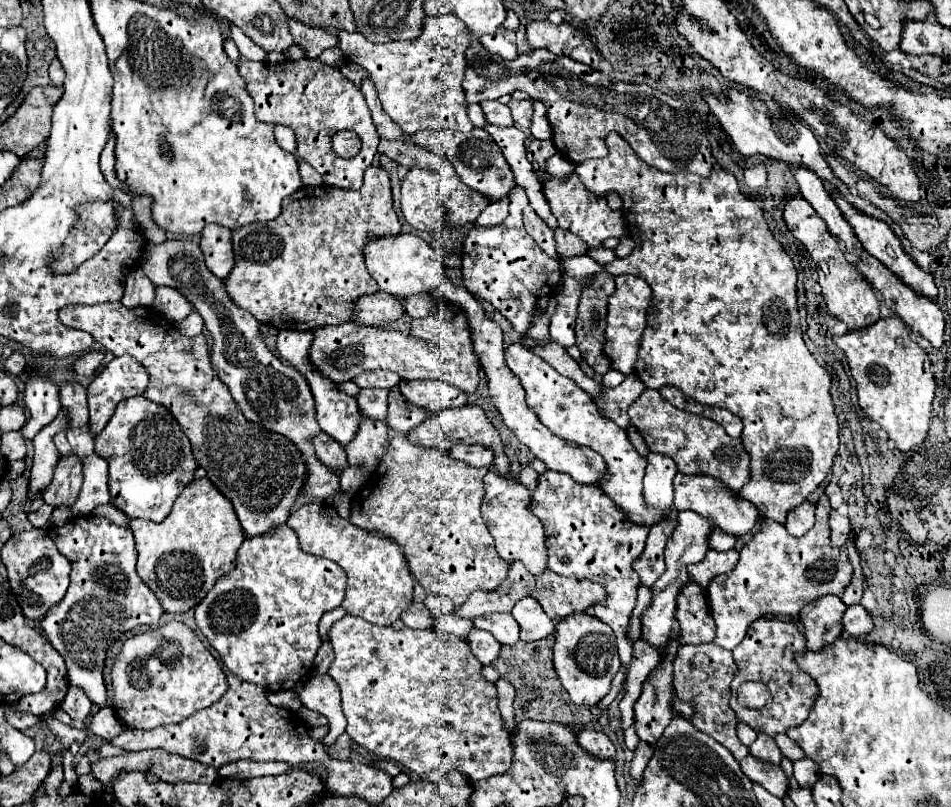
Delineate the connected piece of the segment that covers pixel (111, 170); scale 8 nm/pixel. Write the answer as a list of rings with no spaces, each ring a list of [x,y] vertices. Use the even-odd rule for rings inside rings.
[[[111,134],[107,145],[105,145],[105,149],[103,149],[103,153],[100,156],[100,169],[103,171],[103,175],[105,175],[105,179],[107,179],[107,183],[113,187],[113,189],[121,189],[121,191],[125,191],[127,187],[117,179],[117,175],[115,175],[115,138]]]

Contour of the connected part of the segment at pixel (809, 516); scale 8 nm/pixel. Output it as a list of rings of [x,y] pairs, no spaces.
[[[809,501],[801,503],[787,515],[787,531],[793,537],[805,535],[813,527],[813,523],[815,523],[815,507]]]

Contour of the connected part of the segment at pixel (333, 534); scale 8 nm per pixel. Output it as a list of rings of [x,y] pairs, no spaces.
[[[307,503],[299,507],[289,515],[287,525],[291,525],[291,529],[299,535],[303,551],[327,557],[345,569],[347,593],[341,607],[349,615],[361,617],[379,627],[387,627],[399,621],[401,613],[413,603],[415,579],[407,567],[403,547],[397,541],[351,525],[347,519],[339,517],[333,505],[327,503]]]

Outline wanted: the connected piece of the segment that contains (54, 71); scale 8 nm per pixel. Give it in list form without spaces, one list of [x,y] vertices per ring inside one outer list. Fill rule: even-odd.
[[[53,59],[53,61],[51,61],[51,67],[49,67],[49,79],[51,79],[53,85],[63,85],[65,71],[63,71],[59,59]]]

